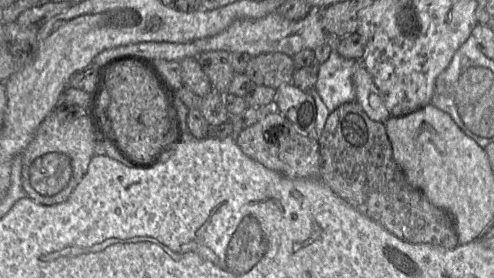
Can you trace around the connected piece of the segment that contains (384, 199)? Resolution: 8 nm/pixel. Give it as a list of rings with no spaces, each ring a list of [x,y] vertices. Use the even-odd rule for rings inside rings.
[[[357,101],[345,103],[329,113],[318,144],[321,155],[320,179],[359,213],[409,243],[428,244],[443,249],[454,249],[459,244],[452,216],[430,203],[419,189],[406,181],[403,171],[393,159],[385,123],[372,120]]]

